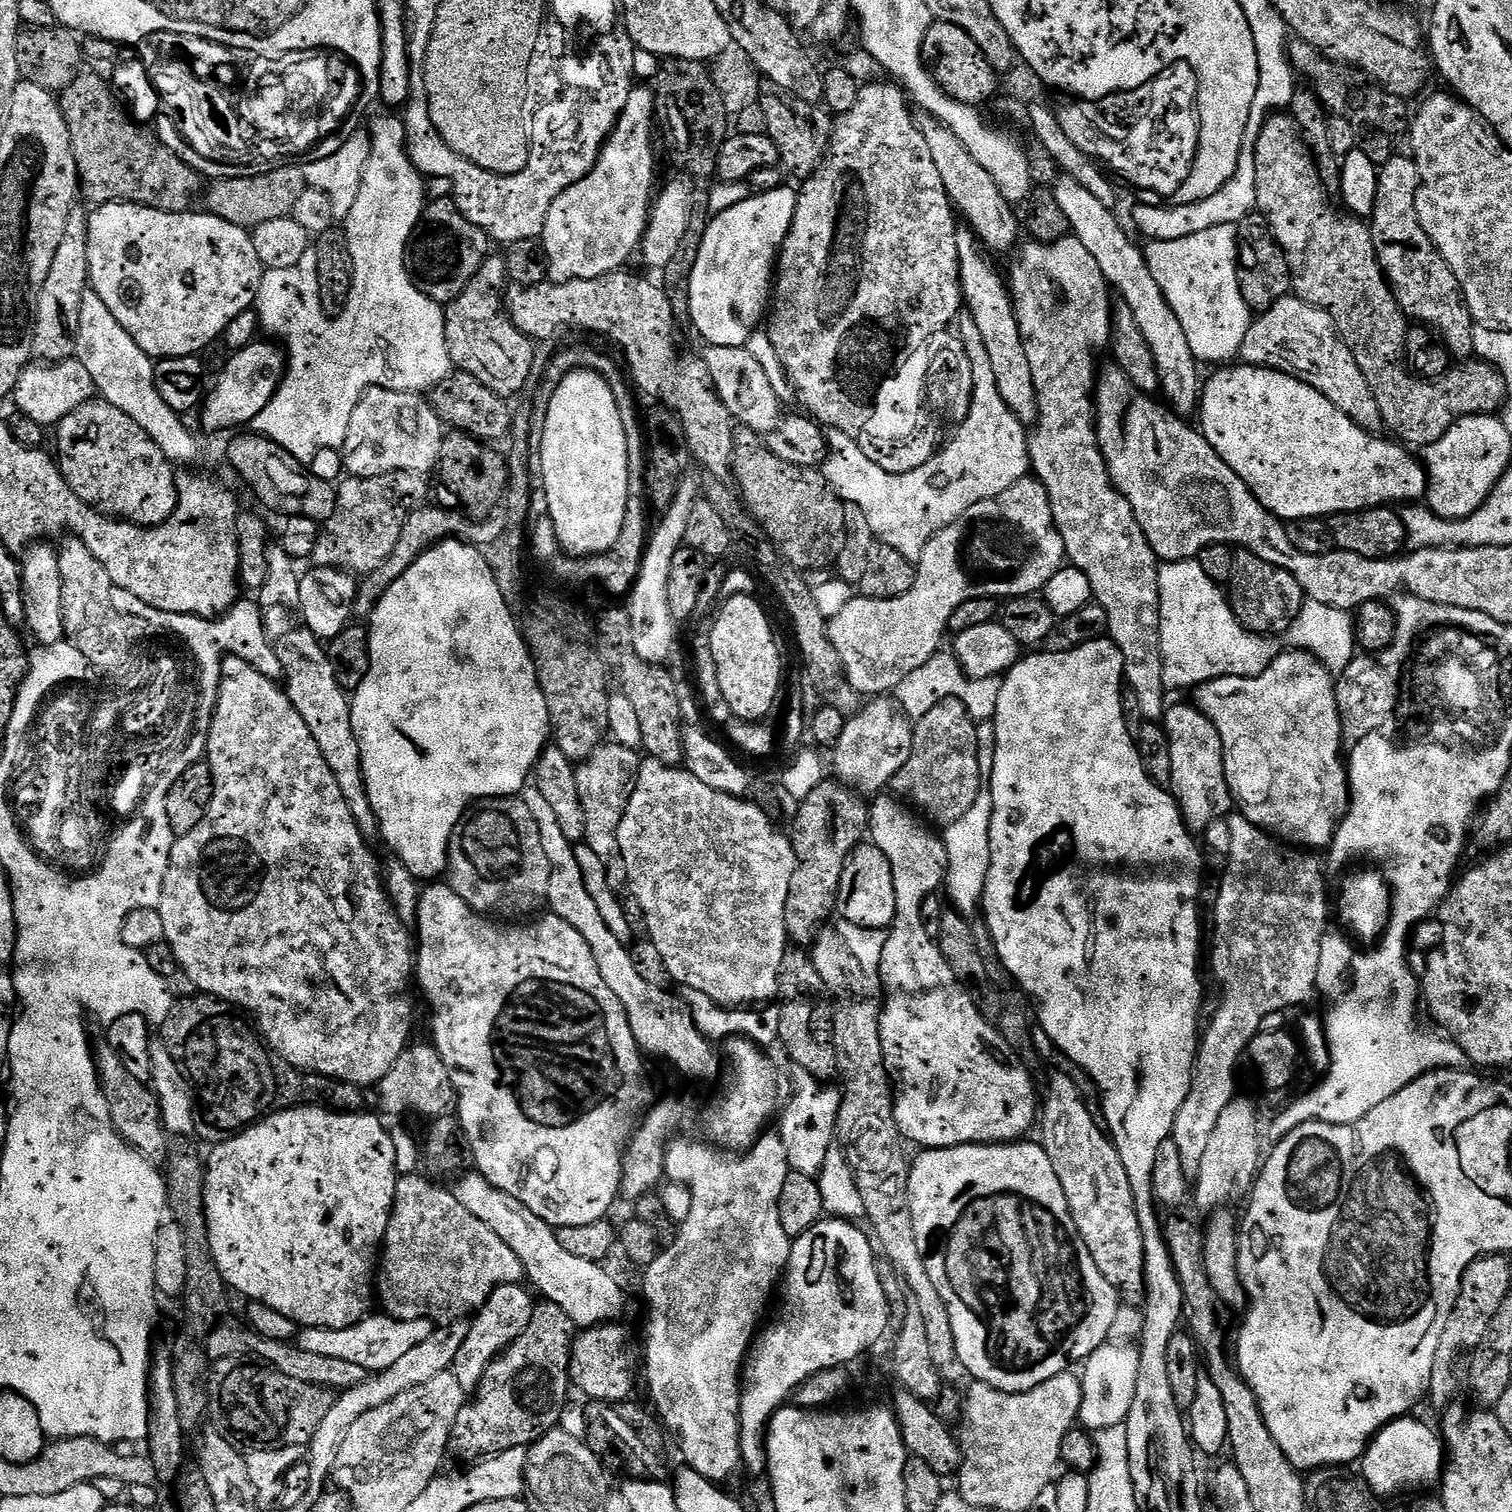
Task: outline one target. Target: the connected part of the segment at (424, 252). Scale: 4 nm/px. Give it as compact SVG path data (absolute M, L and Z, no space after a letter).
M452 198L443 201L439 206L429 207L426 219L414 233L414 239L411 241L406 257L412 279L416 281L417 290L428 295L434 303L441 306L448 305L451 300L458 298L458 294L462 294L474 271L474 264L464 257L468 252L464 240L481 239L482 233L479 228L469 223L465 223L464 228L451 228L448 225L461 223L461 220L462 217Z

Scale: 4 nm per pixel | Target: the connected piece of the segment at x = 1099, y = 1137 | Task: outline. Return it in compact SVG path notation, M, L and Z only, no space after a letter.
M1053 1071L1051 1077L1052 1089L1048 1092L1048 1101L1045 1104L1043 1101L1042 1104L1042 1143L1054 1166L1054 1174L1058 1174L1058 1182L1062 1182L1062 1190L1070 1206L1070 1214L1078 1226L1078 1234L1082 1234L1082 1242L1086 1242L1090 1258L1094 1258L1094 1266L1102 1270L1106 1282L1110 1282L1113 1288L1143 1289L1145 1285L1142 1226L1138 1222L1134 1194L1130 1190L1130 1178L1126 1178L1126 1166L1122 1166L1122 1158L1115 1144L1106 1135L1105 1129L1096 1122L1087 1099L1080 1093L1078 1086L1065 1073Z

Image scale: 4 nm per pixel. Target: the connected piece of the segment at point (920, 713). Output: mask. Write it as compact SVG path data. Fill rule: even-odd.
M941 650L930 658L930 662L926 662L926 666L918 666L918 669L910 674L910 681L914 682L914 685L916 684L916 693L912 696L912 712L910 711L913 721L921 720L926 714L930 714L932 707L946 698L954 698L964 703L973 720L980 722L976 728L980 747L978 766L981 773L991 774L994 770L994 752L997 749L996 723L992 719L995 717L998 706L1001 677L972 680L962 670L962 666L951 651ZM983 720L988 720L988 722L983 723Z

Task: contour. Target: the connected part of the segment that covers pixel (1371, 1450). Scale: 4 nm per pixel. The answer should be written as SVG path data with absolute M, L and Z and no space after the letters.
M1401 1418L1381 1428L1372 1438L1362 1457L1362 1479L1377 1497L1392 1496L1407 1488L1420 1488L1423 1484L1435 1485L1441 1479L1446 1463L1446 1448L1441 1437L1420 1420Z

